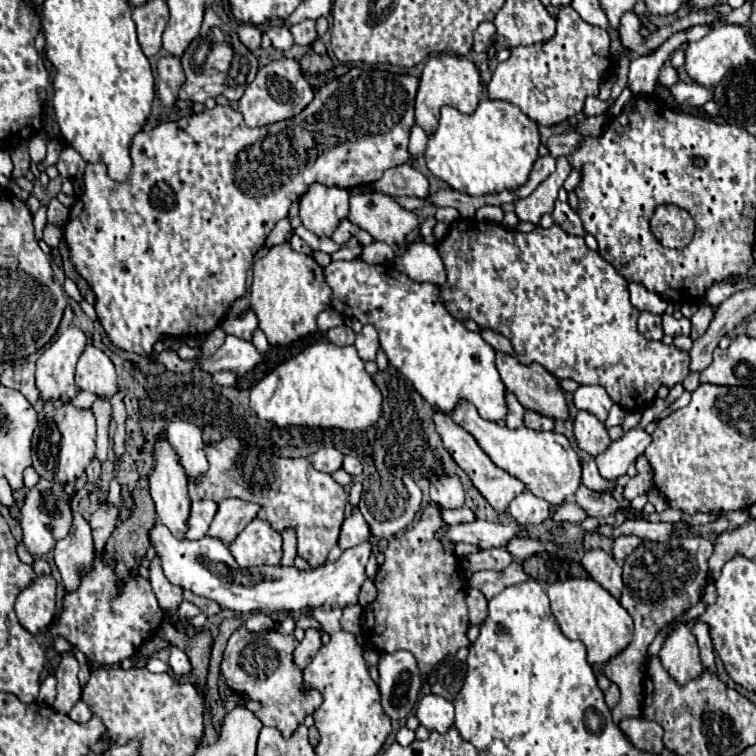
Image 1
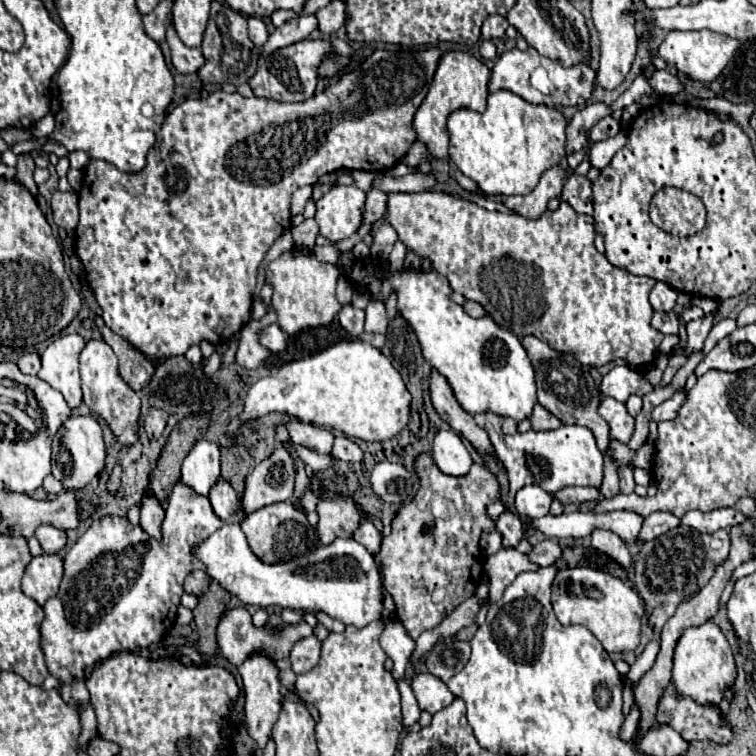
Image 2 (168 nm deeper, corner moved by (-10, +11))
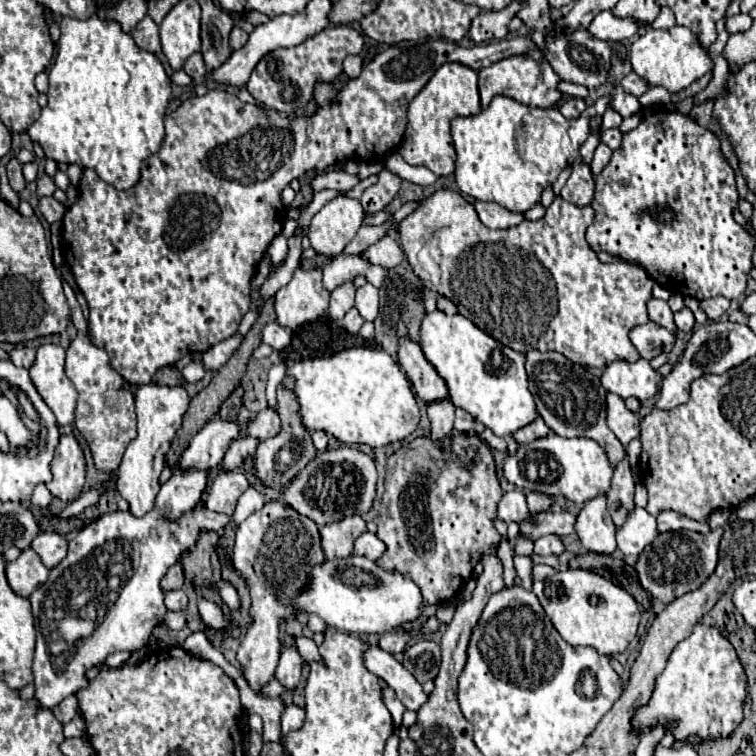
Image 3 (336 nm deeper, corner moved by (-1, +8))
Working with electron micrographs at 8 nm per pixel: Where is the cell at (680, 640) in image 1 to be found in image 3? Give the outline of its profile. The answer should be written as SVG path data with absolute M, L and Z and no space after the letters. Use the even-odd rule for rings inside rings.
M698 623L692 635L674 647L666 669L656 679L656 689L648 705L638 709L634 717L634 729L640 731L674 719L676 727L668 731L676 737L674 747L682 747L684 739L692 733L698 735L700 741L728 737L742 721L744 697L746 675L734 647L716 627Z

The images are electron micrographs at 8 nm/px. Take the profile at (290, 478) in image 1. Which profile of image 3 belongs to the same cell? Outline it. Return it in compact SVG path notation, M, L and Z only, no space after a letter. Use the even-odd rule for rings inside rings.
M360 515L340 519L338 523L326 523L320 527L322 549L328 559L348 557L352 553L354 539L366 531L366 523Z

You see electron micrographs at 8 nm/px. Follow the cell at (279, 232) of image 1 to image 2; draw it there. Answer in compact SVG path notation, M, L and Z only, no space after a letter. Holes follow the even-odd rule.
M309 186L299 188L299 190L293 194L293 198L291 198L291 212L293 212L293 216L299 214L299 212L305 208L309 194L311 194L311 188L309 188Z

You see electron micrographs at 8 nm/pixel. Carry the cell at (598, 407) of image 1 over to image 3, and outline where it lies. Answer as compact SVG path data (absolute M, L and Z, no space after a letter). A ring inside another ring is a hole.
M640 358L636 363L626 363L626 361L610 363L604 369L600 381L602 387L606 387L606 391L616 393L622 399L636 397L642 401L656 393L660 375L656 373L656 369L648 365L646 359Z

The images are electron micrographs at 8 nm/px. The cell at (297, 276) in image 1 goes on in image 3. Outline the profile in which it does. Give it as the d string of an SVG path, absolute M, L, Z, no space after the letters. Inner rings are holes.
M298 267L292 281L274 295L276 321L280 327L296 329L324 317L330 293L322 287L322 269Z

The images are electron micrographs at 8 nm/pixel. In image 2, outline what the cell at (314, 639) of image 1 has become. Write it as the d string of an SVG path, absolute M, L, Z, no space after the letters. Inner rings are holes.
M315 636L299 640L289 654L293 672L295 674L307 674L319 662L319 648L321 648L321 642Z

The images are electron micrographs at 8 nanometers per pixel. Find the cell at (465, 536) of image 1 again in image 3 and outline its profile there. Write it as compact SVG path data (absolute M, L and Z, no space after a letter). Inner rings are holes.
M634 507L634 511L630 511L630 519L626 519L626 523L616 529L618 549L626 555L624 562L634 567L638 560L636 555L640 555L642 549L648 543L652 543L656 535L658 535L656 519L646 509ZM628 555L634 555L634 557L628 557Z

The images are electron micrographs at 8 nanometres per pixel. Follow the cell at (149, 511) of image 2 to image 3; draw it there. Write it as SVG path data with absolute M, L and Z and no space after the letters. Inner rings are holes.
M154 383L140 385L136 393L136 417L138 417L138 437L128 445L124 459L118 467L116 489L130 503L130 513L142 517L154 509L154 499L160 491L160 473L164 469L164 457L170 449L172 437L182 425L182 415L188 409L190 397L182 385L160 387Z

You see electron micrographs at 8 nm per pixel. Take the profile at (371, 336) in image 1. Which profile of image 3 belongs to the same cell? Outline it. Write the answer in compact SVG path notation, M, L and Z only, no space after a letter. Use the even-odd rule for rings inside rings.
M370 283L356 289L356 309L364 321L374 321L378 317L378 289Z

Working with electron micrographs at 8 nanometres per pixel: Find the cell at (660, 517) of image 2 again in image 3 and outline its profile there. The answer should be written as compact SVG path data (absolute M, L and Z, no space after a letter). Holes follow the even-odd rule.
M662 511L656 517L658 523L658 533L666 533L666 531L680 531L680 529L688 529L688 531L698 531L698 533L708 533L708 523L706 521L694 521L688 519L680 513L674 511Z

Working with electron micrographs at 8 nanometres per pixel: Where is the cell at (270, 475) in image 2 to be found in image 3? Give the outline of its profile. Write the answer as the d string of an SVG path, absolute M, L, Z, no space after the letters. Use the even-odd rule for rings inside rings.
M288 377L278 387L278 413L282 417L284 431L272 439L262 441L256 449L256 455L254 455L254 469L256 469L254 475L258 477L258 481L262 485L272 487L272 489L280 489L280 487L284 487L284 483L290 483L290 479L294 479L294 475L298 475L298 471L302 471L302 467L306 467L306 463L316 453L312 439L310 439L310 433L300 423L298 403L296 403L296 397L292 393L292 379L288 379Z

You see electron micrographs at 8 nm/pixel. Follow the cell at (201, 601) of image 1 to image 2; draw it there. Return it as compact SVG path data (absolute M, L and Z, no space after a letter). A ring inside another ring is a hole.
M195 570L191 572L185 582L183 582L183 590L189 594L195 594L195 596L201 596L209 586L209 574L203 572L203 570Z

